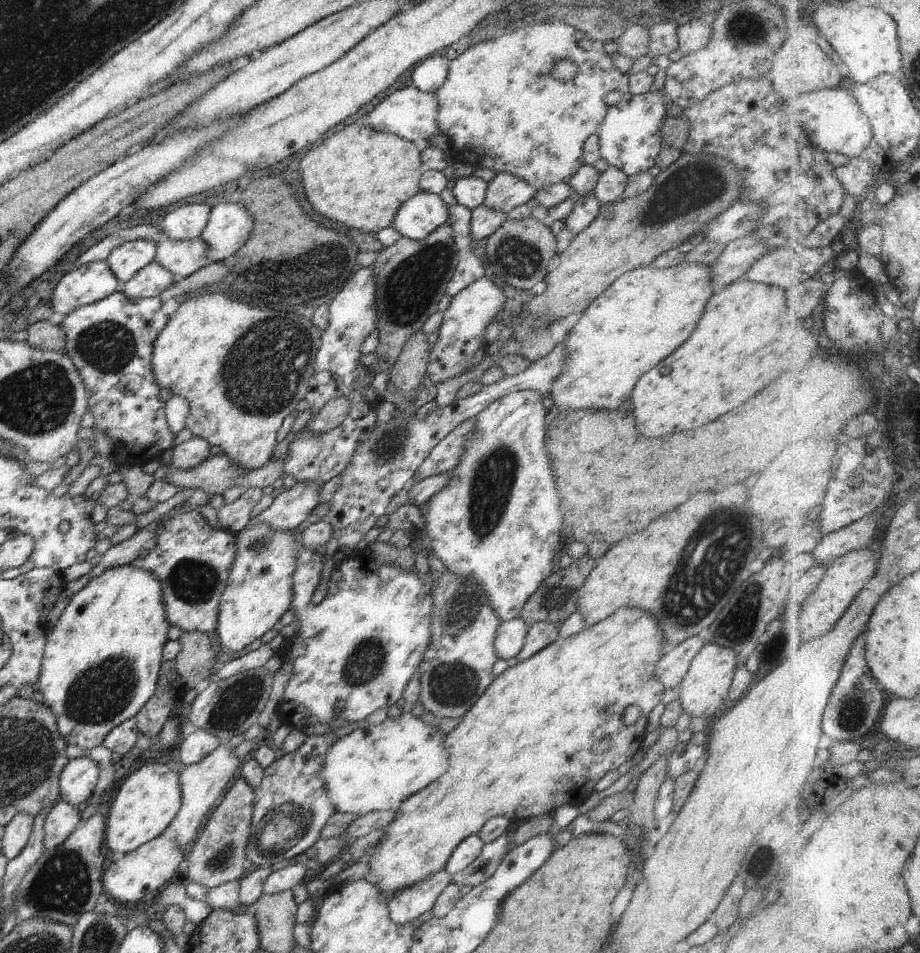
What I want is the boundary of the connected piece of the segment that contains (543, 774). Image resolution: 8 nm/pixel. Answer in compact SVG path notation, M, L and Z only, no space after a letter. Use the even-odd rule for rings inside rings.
M623 606L617 608L604 620L598 621L590 627L587 626L578 634L568 638L559 637L552 644L538 652L538 654L517 663L515 666L508 667L502 674L499 674L482 693L476 704L466 712L462 718L463 721L452 732L444 736L444 746L449 752L449 769L426 788L403 800L396 811L395 819L384 829L385 835L375 846L377 849L368 862L371 868L371 872L368 875L370 882L375 887L378 887L383 897L387 899L388 895L409 887L415 882L421 881L423 878L442 870L456 846L466 837L477 835L482 825L488 819L506 817L509 821L517 823L525 822L532 816L554 815L555 810L560 808L560 806L564 806L564 804L570 804L577 808L590 797L593 791L596 791L594 786L596 786L596 783L604 774L608 774L612 770L618 770L622 765L629 764L632 756L643 748L642 742L647 733L648 714L658 706L666 689L655 676L656 665L662 658L665 647L667 645L665 644L664 636L662 636L662 630L660 630L658 622L652 618L650 612L643 608ZM633 704L640 706L642 713L634 725L627 726L622 722L622 715L624 710ZM602 742L610 745L604 752L596 752L596 746L600 746Z

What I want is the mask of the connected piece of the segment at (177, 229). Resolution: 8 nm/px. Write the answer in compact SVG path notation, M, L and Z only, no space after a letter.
M184 204L172 208L163 216L158 234L181 241L200 237L208 224L211 208L208 204Z

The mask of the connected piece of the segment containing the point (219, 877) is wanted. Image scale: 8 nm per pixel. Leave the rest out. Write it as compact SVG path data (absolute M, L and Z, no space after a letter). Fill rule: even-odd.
M242 777L228 790L224 800L210 814L204 829L189 853L185 878L207 889L238 881L249 870L246 847L253 817L254 790Z

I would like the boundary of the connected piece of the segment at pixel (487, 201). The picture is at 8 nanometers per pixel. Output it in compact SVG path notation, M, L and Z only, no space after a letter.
M498 173L489 182L483 204L508 214L517 206L535 198L537 190L525 180L510 173Z

